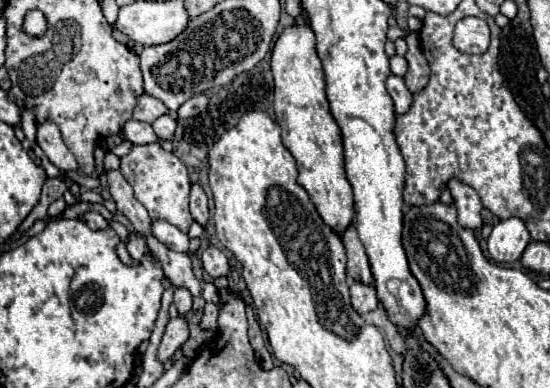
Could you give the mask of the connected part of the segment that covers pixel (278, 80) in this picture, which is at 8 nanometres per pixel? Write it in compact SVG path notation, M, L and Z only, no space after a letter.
M298 20L296 24L284 28L282 34L278 36L274 50L272 50L272 74L274 74L274 114L276 114L276 122L282 128L282 142L290 150L290 154L294 156L294 160L298 164L298 184L304 186L304 190L308 192L308 196L310 196L312 204L316 206L324 224L330 226L334 230L334 234L342 236L342 232L346 232L346 228L350 224L354 224L354 192L352 192L352 186L344 172L342 136L338 132L338 124L334 124L330 108L328 108L328 100L326 100L326 92L324 92L326 82L324 82L320 58L316 54L314 32L306 22Z

